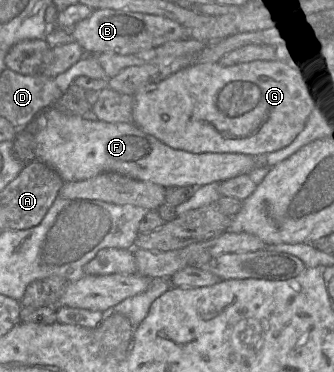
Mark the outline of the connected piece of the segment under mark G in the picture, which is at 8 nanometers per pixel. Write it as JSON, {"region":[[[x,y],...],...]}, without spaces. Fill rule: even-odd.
{"region":[[[284,59],[232,66],[193,63],[141,88],[133,97],[133,123],[174,149],[257,156],[288,146],[304,129],[314,87],[304,72]]]}

